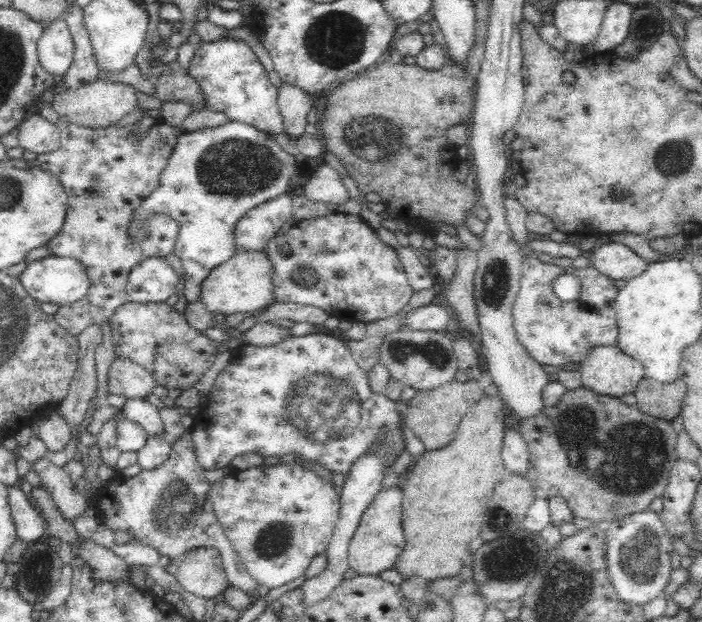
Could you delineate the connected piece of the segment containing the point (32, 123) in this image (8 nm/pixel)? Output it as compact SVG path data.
M30 113L20 124L18 142L24 150L30 150L37 155L54 152L60 144L60 134L57 124L52 124L40 114Z

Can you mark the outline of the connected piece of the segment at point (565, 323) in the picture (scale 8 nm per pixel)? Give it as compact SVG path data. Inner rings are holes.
M531 251L523 258L520 290L512 306L512 320L516 337L522 341L527 352L537 363L562 366L569 362L584 362L595 347L614 346L618 338L618 317L614 300L619 292L614 279L606 276L591 264L585 268L571 268L582 280L584 287L578 300L562 302L554 296L552 281L567 271L553 263L538 259L538 253Z

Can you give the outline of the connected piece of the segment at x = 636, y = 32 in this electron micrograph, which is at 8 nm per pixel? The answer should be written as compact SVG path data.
M646 1L633 5L630 24L628 36L623 43L616 45L614 52L621 58L636 61L638 52L649 48L664 32L664 17L660 14L660 9L650 6Z

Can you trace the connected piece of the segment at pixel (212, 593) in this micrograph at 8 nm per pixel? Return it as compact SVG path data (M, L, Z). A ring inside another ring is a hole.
M213 547L192 549L172 563L178 567L176 581L186 593L207 600L223 593L229 586L220 553Z

